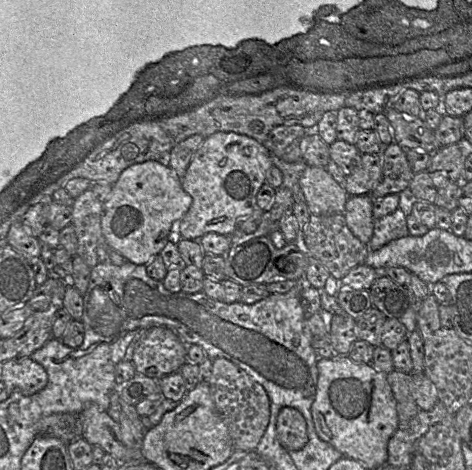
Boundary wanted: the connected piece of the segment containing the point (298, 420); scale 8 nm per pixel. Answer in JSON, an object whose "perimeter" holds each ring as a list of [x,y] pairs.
{"perimeter":[[[283,407],[280,410],[276,431],[279,442],[288,452],[301,450],[308,442],[306,420],[295,408]]]}

